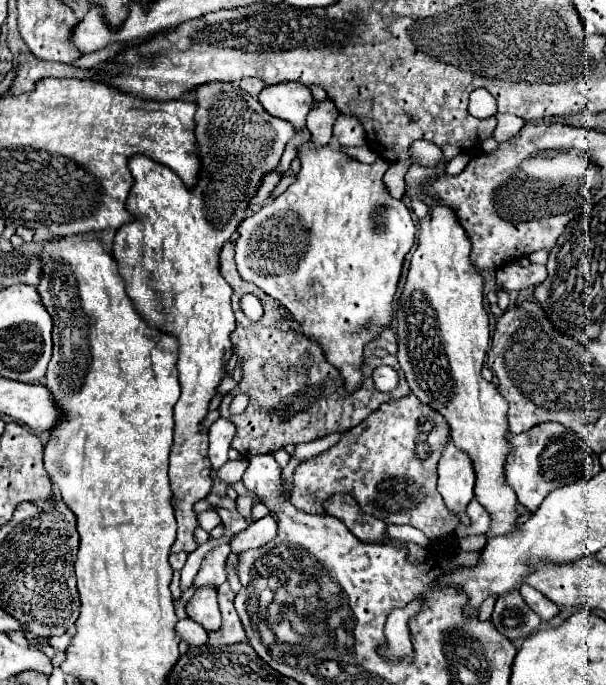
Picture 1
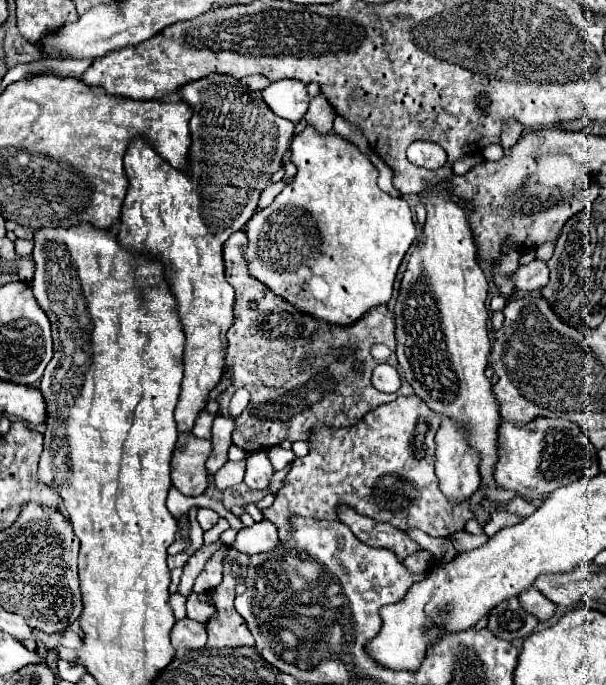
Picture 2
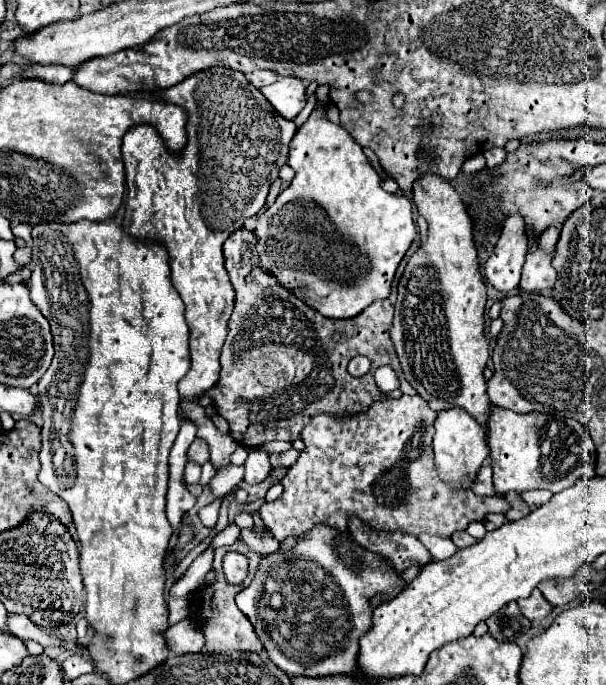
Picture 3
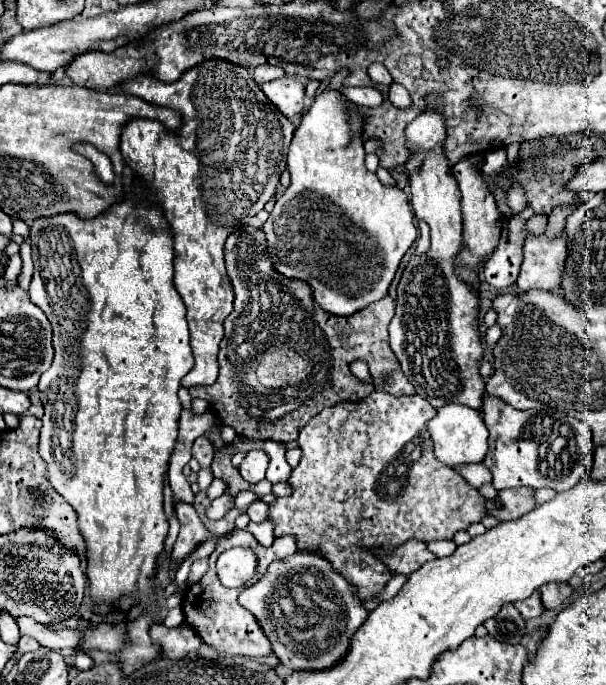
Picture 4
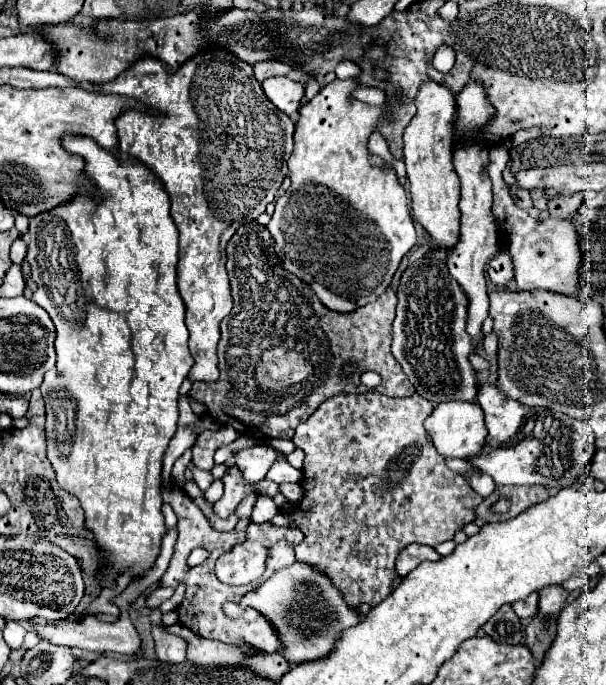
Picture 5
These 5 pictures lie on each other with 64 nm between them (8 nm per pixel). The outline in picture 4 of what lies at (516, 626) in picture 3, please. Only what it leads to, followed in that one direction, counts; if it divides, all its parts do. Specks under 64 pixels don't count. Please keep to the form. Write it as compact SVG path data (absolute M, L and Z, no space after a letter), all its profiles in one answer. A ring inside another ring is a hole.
M504 604L494 618L484 622L484 626L492 638L506 644L518 644L526 632L526 622L514 604Z

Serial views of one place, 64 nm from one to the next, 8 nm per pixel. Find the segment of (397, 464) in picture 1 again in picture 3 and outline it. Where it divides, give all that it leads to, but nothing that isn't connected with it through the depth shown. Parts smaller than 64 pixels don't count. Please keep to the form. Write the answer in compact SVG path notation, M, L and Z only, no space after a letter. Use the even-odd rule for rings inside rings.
M418 394L416 396L400 396L398 400L394 398L384 398L384 400L376 400L376 404L372 404L368 410L364 412L358 412L356 416L328 416L328 414L320 414L320 416L314 416L306 426L304 426L304 432L302 432L302 442L306 444L306 448L300 452L300 458L296 460L296 464L288 470L288 474L284 476L282 484L284 484L284 494L274 500L274 502L268 502L260 508L260 516L264 520L264 524L270 528L272 536L282 542L286 536L304 536L304 532L308 532L312 526L318 526L318 524L326 524L330 528L336 530L336 534L340 536L338 540L338 556L344 564L352 566L352 562L356 562L354 554L352 554L352 542L350 542L350 530L348 530L348 522L352 516L360 518L366 526L370 526L372 530L382 530L382 532L404 532L404 534L412 534L412 536L418 536L420 533L426 533L433 536L439 536L440 538L450 538L456 530L466 530L470 522L482 522L486 514L490 512L506 512L510 506L504 498L500 496L490 496L490 498L482 498L482 496L476 496L474 492L470 490L452 490L448 488L448 484L444 484L444 480L440 480L438 472L436 472L436 464L434 464L434 452L432 452L432 436L434 436L434 420L436 420L436 412L428 406L428 402L424 398L420 398Z

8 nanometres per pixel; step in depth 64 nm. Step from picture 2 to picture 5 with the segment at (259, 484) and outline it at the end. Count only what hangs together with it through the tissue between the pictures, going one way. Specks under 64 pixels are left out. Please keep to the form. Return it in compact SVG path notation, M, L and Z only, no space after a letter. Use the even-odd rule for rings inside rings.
M262 444L262 446L252 446L252 448L244 448L244 450L236 452L234 464L238 464L238 468L246 476L246 480L260 482L260 480L264 480L268 470L274 466L278 456L284 456L284 454L272 446Z

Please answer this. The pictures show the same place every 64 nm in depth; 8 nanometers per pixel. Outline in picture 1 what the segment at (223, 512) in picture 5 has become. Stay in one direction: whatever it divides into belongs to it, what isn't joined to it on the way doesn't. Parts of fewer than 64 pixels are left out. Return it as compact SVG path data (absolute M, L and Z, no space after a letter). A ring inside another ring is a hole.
M206 510L206 512L198 514L198 524L200 524L206 532L210 532L212 528L216 528L216 526L220 524L220 516L218 516L214 510Z

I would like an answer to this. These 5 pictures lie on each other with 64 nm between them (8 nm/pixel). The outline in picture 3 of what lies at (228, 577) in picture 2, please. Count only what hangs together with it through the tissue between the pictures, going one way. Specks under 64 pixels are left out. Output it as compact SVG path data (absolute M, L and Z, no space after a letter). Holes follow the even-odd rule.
M240 538L234 542L233 546L222 546L218 550L214 550L212 568L214 568L216 580L212 584L206 584L206 586L198 588L196 592L192 592L192 608L196 608L196 616L202 624L202 632L204 632L204 638L206 638L206 650L208 652L234 652L236 650L236 652L256 652L256 654L262 656L264 646L260 644L260 638L256 636L256 632L252 628L252 622L248 620L248 616L244 616L240 612L240 608L234 602L234 596L243 590L243 586L228 586L226 580L224 580L222 558L229 551L242 552L249 558L249 577L251 577L251 581L260 560L264 560L264 554L250 552L250 548Z

